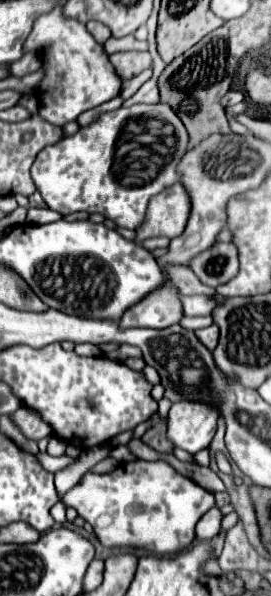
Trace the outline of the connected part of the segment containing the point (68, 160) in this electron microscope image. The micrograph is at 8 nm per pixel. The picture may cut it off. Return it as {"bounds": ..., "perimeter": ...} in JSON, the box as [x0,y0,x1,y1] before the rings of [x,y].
{"bounds":[31,103,187,229],"perimeter":[[[157,103],[119,107],[115,111],[101,113],[93,123],[81,127],[75,135],[63,137],[59,143],[45,147],[37,155],[31,167],[31,175],[49,209],[61,215],[69,215],[75,211],[103,213],[107,219],[115,221],[117,227],[137,229],[145,221],[149,199],[157,193],[163,193],[171,185],[181,183],[181,173],[177,171],[177,167],[181,163],[181,157],[187,153],[187,143],[187,129],[169,105]]]}

